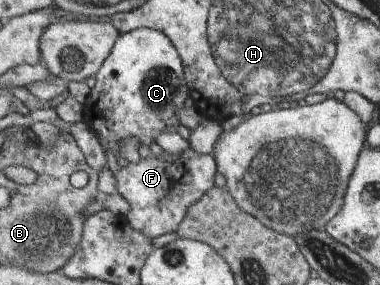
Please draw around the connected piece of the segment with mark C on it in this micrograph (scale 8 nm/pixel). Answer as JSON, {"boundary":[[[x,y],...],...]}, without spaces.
{"boundary":[[[141,28],[121,34],[109,59],[106,59],[95,78],[94,90],[91,89],[92,97],[88,99],[85,107],[85,123],[100,136],[102,147],[112,151],[116,157],[120,156],[118,141],[126,137],[136,136],[140,150],[143,151],[156,142],[156,137],[162,131],[173,133],[175,128],[181,125],[178,111],[184,107],[184,101],[190,97],[189,85],[186,83],[185,67],[180,52],[164,32],[153,28]]]}

